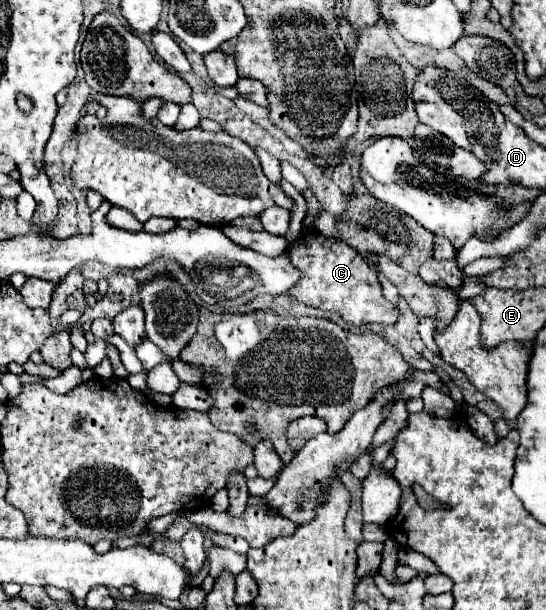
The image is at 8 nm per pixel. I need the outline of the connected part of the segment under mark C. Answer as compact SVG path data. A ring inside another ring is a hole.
M303 232L303 236L291 246L289 258L305 274L305 278L301 278L301 282L293 290L289 290L289 296L313 308L337 312L343 316L345 322L355 326L369 322L397 322L399 312L393 308L391 302L383 298L377 270L369 262L365 262L349 244L327 240L319 232Z

